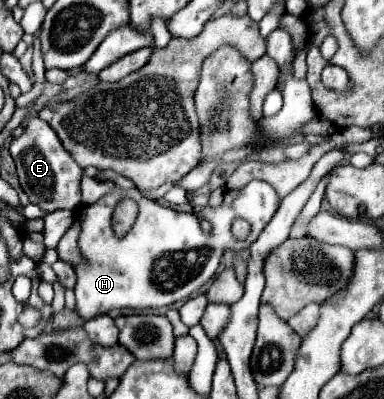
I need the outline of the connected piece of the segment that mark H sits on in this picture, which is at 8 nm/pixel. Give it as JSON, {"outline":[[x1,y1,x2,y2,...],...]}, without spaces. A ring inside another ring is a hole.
{"outline":[[250,181,242,189,226,189,220,207,204,207,202,215,196,215,180,213,156,201,144,199,138,189,122,191,118,187,114,193,104,195,100,201,80,211,82,233,78,243,86,263,76,265,76,311,84,319,92,319,112,309,160,309,188,299,210,277,214,277,226,251,236,253,249,248,256,241,278,211,280,201,282,199,266,181],[126,197,138,203,140,213,128,235,118,239,110,221,118,201],[234,217,241,217,251,225,250,234,243,241,234,239,230,233,230,223],[202,219,210,219,210,235,200,229]]}

